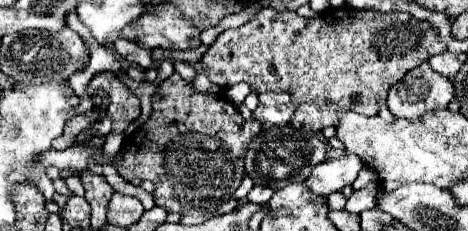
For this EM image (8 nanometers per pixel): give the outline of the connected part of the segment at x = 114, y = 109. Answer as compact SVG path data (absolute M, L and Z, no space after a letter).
M99 73L87 85L87 95L97 95L103 91L109 97L107 117L113 121L111 133L125 133L131 121L141 115L139 99L125 87L125 83L115 73Z

